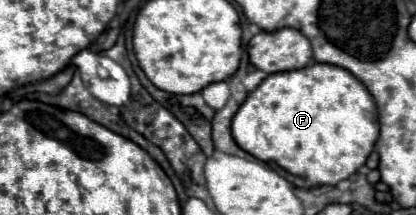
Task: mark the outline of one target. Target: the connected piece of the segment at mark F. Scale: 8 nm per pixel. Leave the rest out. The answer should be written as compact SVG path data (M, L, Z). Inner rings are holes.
M314 63L298 71L268 75L232 119L232 137L264 163L276 163L300 179L296 187L338 185L368 159L378 139L378 111L368 89L346 69Z

